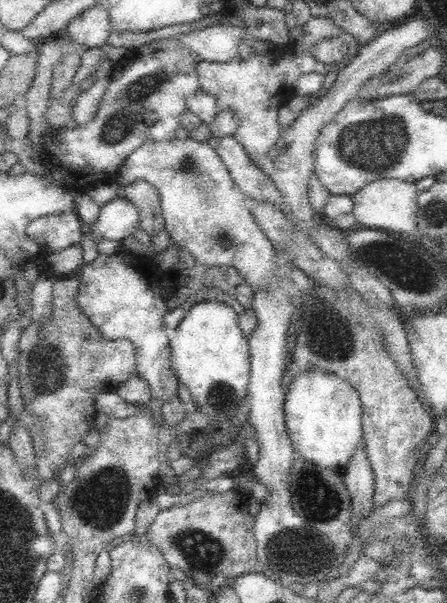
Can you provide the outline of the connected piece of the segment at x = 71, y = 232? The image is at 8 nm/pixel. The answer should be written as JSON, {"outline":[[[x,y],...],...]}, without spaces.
{"outline":[[[74,210],[33,219],[25,227],[25,236],[38,243],[39,252],[28,261],[36,263],[40,270],[46,270],[50,277],[61,277],[51,271],[47,258],[50,253],[58,253],[80,243],[84,228]]]}

